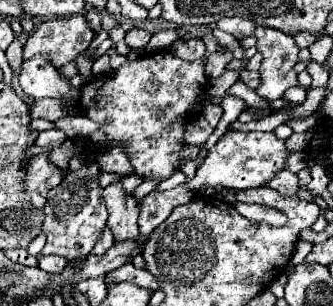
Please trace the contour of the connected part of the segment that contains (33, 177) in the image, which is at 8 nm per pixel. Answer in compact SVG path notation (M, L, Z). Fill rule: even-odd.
M35 155L27 163L27 191L31 195L31 201L35 207L45 205L47 193L57 187L63 179L63 173L49 161L49 155Z

